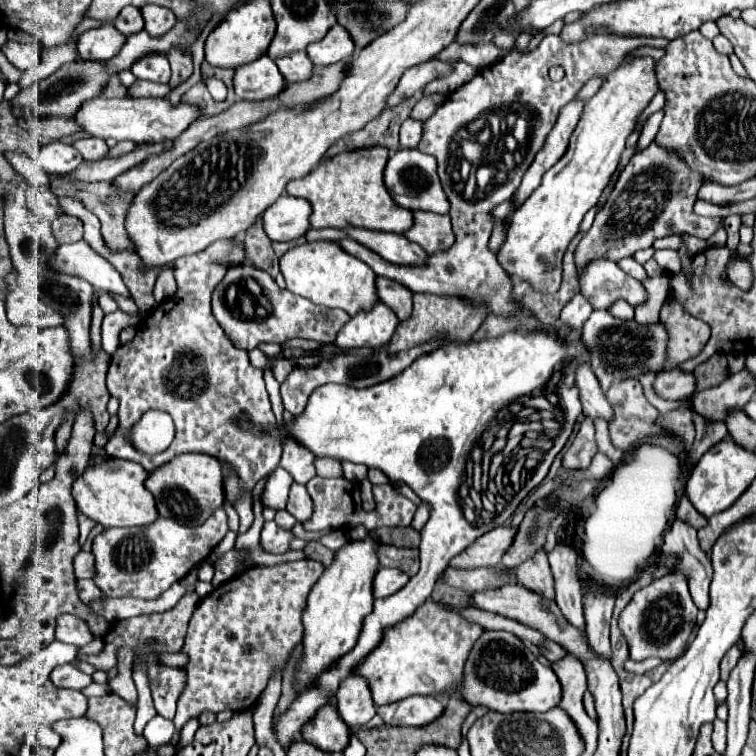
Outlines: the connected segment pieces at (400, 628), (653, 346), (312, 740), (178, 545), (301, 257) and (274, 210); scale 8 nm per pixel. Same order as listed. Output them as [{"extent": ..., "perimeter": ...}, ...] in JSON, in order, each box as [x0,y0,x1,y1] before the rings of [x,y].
[{"extent":[353,600,483,706],"perimeter":[[[427,600],[423,608],[413,612],[413,616],[387,628],[377,648],[373,648],[373,652],[355,666],[353,674],[367,678],[377,706],[415,694],[439,696],[461,682],[461,666],[481,632],[483,628],[479,624],[465,620],[455,610],[441,608]]]},{"extent":[581,310,667,390],"perimeter":[[[595,310],[581,330],[581,340],[585,342],[591,354],[591,368],[599,378],[601,388],[605,390],[617,380],[639,378],[647,370],[659,372],[665,364],[667,336],[665,336],[665,328],[661,328],[661,322],[647,328],[647,326],[639,326],[635,320],[625,322],[613,318],[609,312]]]},{"extent":[301,704,349,752],"perimeter":[[[333,704],[321,706],[317,714],[301,728],[303,740],[323,752],[343,752],[349,744],[349,734],[349,726],[341,720]]]},{"extent":[93,508,227,600],"perimeter":[[[217,508],[201,526],[183,526],[173,520],[157,518],[155,524],[137,528],[105,528],[93,540],[97,576],[93,582],[109,598],[143,598],[153,600],[161,596],[173,582],[185,578],[193,568],[209,558],[213,548],[227,534],[225,510]]]},{"extent":[279,240,377,316],"perimeter":[[[331,240],[305,242],[287,250],[279,258],[279,270],[287,282],[289,292],[303,296],[319,306],[341,308],[349,316],[355,316],[359,310],[369,310],[377,302],[375,272],[365,262],[343,252],[343,248]]]},{"extent":[261,196,311,242],"perimeter":[[[279,196],[279,200],[275,204],[271,204],[261,216],[263,230],[269,236],[269,240],[273,240],[273,242],[297,240],[297,238],[305,236],[305,232],[309,228],[309,212],[311,212],[311,204],[307,200],[301,200],[295,196]]]}]

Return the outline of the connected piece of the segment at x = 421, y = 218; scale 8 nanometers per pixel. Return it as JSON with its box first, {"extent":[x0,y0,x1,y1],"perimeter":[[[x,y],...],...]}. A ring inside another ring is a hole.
{"extent":[403,210,455,252],"perimeter":[[[423,210],[413,212],[413,226],[407,232],[403,232],[403,236],[409,242],[419,244],[425,252],[439,252],[451,248],[455,240],[449,216]]]}

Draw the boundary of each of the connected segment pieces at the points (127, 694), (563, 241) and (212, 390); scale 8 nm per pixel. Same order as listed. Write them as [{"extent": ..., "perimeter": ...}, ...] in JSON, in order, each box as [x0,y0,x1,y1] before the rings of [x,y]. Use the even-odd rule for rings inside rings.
[{"extent":[109,648,137,706],"perimeter":[[[123,648],[121,650],[121,662],[117,666],[119,668],[119,676],[111,678],[109,686],[111,686],[113,694],[123,698],[131,706],[137,706],[137,690],[135,690],[135,684],[131,680],[129,664],[131,664],[131,652],[129,652],[129,648]]]},{"extent":[497,54,657,294],"perimeter":[[[627,54],[621,64],[607,74],[599,92],[587,100],[565,156],[543,176],[541,186],[513,214],[507,238],[497,252],[497,260],[509,276],[533,280],[533,290],[541,294],[555,294],[559,290],[563,252],[577,234],[583,216],[599,200],[619,164],[625,140],[657,90],[655,60],[651,56]]]},{"extent":[105,240,281,504],"perimeter":[[[219,240],[213,246],[205,248],[199,254],[185,256],[175,262],[175,280],[177,280],[177,292],[167,302],[161,302],[149,318],[145,318],[137,326],[137,334],[133,342],[127,342],[119,346],[119,350],[113,354],[109,372],[107,372],[107,390],[119,398],[119,432],[109,440],[105,446],[107,454],[111,458],[123,458],[141,464],[147,472],[153,472],[155,468],[163,466],[177,454],[185,452],[199,452],[213,456],[223,466],[225,476],[225,500],[229,504],[235,504],[245,492],[251,492],[253,486],[271,474],[281,458],[281,442],[275,440],[275,414],[271,412],[271,402],[265,388],[251,388],[251,364],[245,350],[239,350],[231,344],[231,340],[225,336],[217,320],[213,320],[213,312],[209,308],[209,298],[213,288],[221,282],[221,276],[225,276],[225,266],[219,262],[235,262],[241,264],[245,260],[245,248],[241,242],[231,240]],[[149,408],[157,408],[163,412],[169,412],[175,422],[175,440],[173,444],[157,454],[157,456],[141,456],[139,452],[133,452],[129,448],[129,442],[125,440],[125,432],[129,424],[133,424],[133,412],[147,412]],[[241,416],[253,424],[253,432],[247,432],[237,424]]]}]

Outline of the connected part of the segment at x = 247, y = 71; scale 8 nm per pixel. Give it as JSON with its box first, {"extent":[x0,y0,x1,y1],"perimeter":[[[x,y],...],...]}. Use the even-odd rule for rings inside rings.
{"extent":[233,54,285,100],"perimeter":[[[265,54],[235,70],[233,88],[241,100],[265,100],[277,96],[285,88],[285,80],[275,62]]]}

